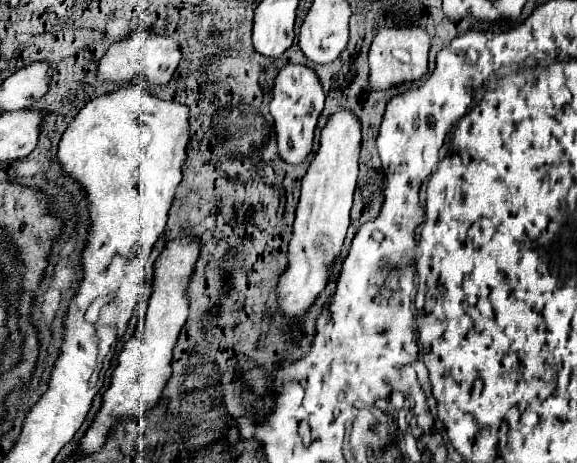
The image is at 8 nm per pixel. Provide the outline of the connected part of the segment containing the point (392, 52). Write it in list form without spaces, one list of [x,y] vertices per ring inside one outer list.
[[[381,28],[369,50],[369,88],[389,90],[409,80],[421,80],[427,74],[429,36],[423,28]]]

